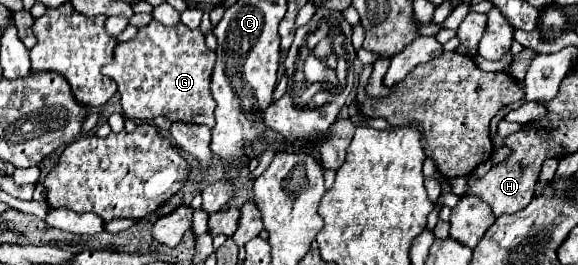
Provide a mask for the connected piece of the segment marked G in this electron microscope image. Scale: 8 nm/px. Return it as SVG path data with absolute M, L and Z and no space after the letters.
M151 20L147 26L139 28L137 36L129 42L119 42L113 50L113 60L103 66L103 74L113 78L119 86L123 114L131 120L153 120L155 116L167 116L171 122L181 120L187 124L205 124L209 128L215 126L215 101L211 100L209 90L211 70L215 64L215 52L205 46L205 38L201 30L191 30L183 24L163 26L157 20Z

